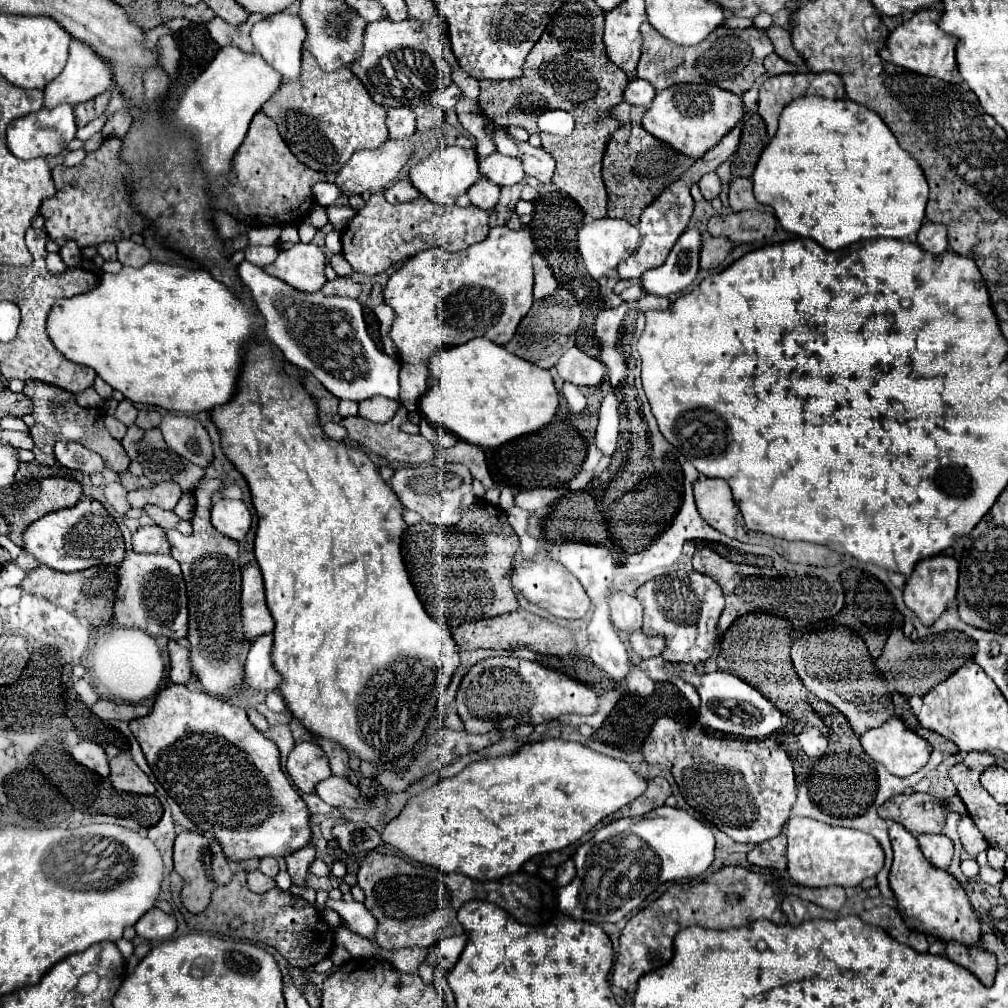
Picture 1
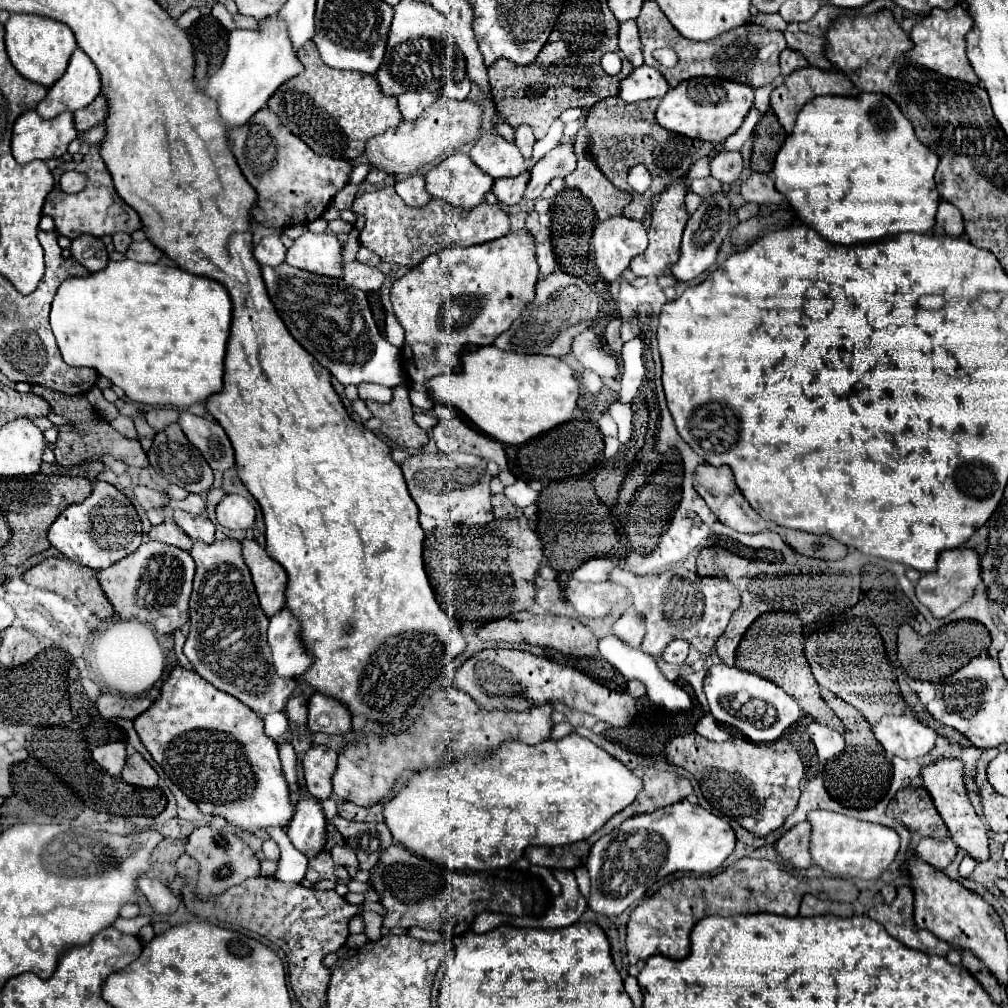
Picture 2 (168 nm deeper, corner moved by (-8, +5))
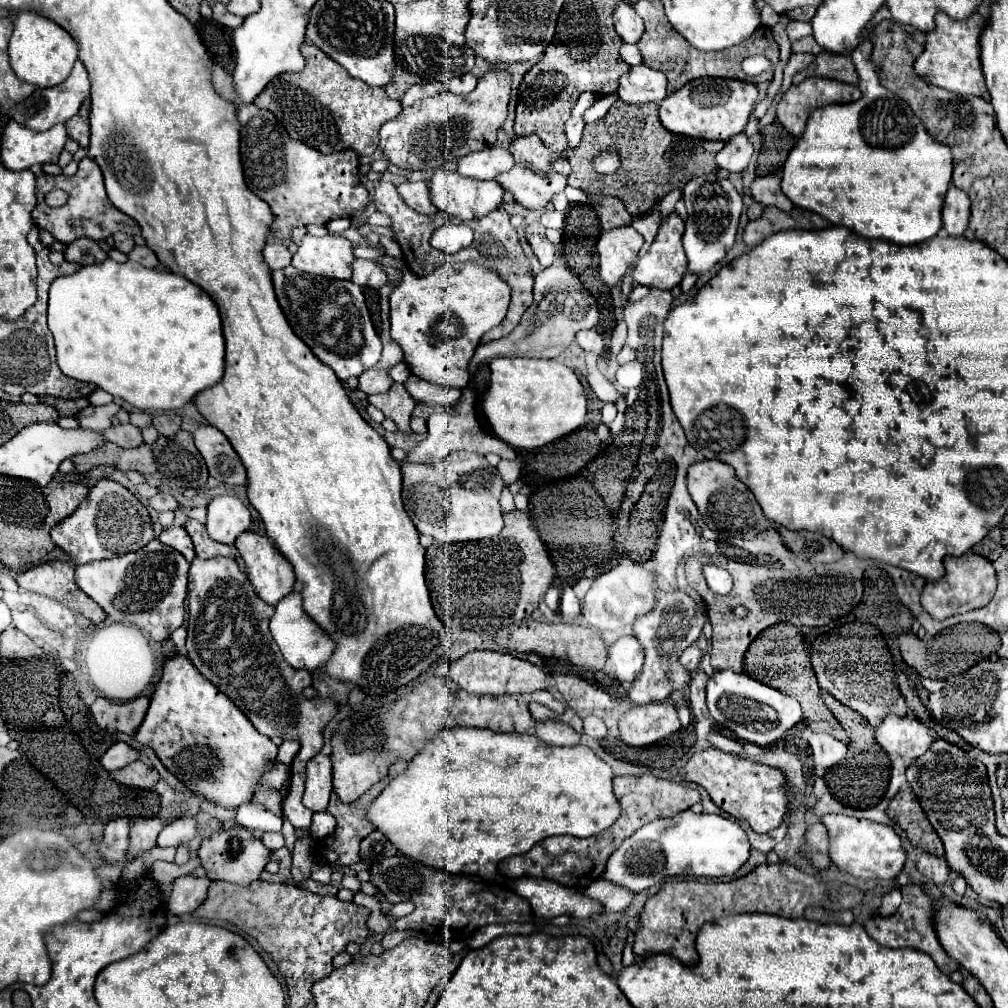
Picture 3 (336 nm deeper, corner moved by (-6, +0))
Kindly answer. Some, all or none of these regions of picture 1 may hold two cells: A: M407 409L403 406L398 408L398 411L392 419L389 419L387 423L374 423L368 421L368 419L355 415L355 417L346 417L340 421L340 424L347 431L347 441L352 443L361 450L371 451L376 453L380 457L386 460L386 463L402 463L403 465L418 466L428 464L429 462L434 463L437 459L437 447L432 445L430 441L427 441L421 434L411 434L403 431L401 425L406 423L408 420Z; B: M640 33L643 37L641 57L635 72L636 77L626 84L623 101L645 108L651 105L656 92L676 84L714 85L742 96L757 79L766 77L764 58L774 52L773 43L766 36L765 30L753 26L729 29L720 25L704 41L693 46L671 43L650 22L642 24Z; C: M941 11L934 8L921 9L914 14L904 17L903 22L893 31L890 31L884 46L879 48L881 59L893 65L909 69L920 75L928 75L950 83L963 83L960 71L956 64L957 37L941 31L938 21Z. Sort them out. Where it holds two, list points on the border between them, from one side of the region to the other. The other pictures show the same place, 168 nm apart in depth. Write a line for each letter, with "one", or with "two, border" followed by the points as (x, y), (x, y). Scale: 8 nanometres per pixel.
A: one
B: two, border (636, 76), (644, 78), (657, 91)
C: one

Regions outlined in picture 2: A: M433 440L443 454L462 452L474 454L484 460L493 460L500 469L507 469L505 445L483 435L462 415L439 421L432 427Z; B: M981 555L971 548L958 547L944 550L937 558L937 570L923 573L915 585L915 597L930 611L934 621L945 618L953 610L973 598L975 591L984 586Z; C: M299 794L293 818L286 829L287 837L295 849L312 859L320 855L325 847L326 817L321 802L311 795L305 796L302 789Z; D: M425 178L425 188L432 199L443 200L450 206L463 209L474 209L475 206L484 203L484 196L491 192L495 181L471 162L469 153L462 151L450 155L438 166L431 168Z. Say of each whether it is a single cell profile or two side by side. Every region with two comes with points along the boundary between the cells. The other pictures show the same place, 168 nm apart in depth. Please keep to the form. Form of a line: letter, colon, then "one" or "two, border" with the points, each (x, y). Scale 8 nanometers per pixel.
A: one
B: one
C: one
D: one

